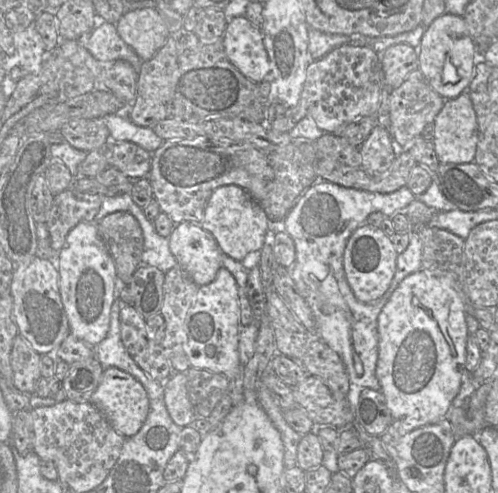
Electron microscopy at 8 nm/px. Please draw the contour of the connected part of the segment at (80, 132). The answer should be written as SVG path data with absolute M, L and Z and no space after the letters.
M72 119L60 133L72 147L85 152L102 148L111 141L110 132L101 119Z

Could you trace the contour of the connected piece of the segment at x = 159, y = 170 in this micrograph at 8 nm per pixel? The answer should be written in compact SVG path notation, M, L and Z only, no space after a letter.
M202 135L164 140L152 153L147 178L161 211L175 225L183 221L201 224L206 203L216 188L236 185L246 190L252 198L253 195L262 196L262 190L273 179L273 169L267 160L267 154L251 144Z

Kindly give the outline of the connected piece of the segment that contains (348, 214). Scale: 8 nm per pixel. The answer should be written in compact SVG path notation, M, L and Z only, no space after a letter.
M318 180L301 195L286 215L281 227L290 235L295 244L295 261L286 269L314 315L315 334L341 357L350 384L376 391L381 389L375 373L378 358L378 316L395 289L388 292L383 299L371 303L362 303L357 300L345 277L343 253L351 234L366 223L366 218L370 213L379 211L386 217L391 217L395 212L404 212L413 200L415 200L415 195L407 186L391 193L378 193Z

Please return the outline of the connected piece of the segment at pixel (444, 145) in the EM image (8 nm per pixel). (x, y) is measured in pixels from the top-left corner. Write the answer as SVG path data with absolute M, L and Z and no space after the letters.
M468 92L445 100L433 125L433 145L440 163L474 162L478 123Z

